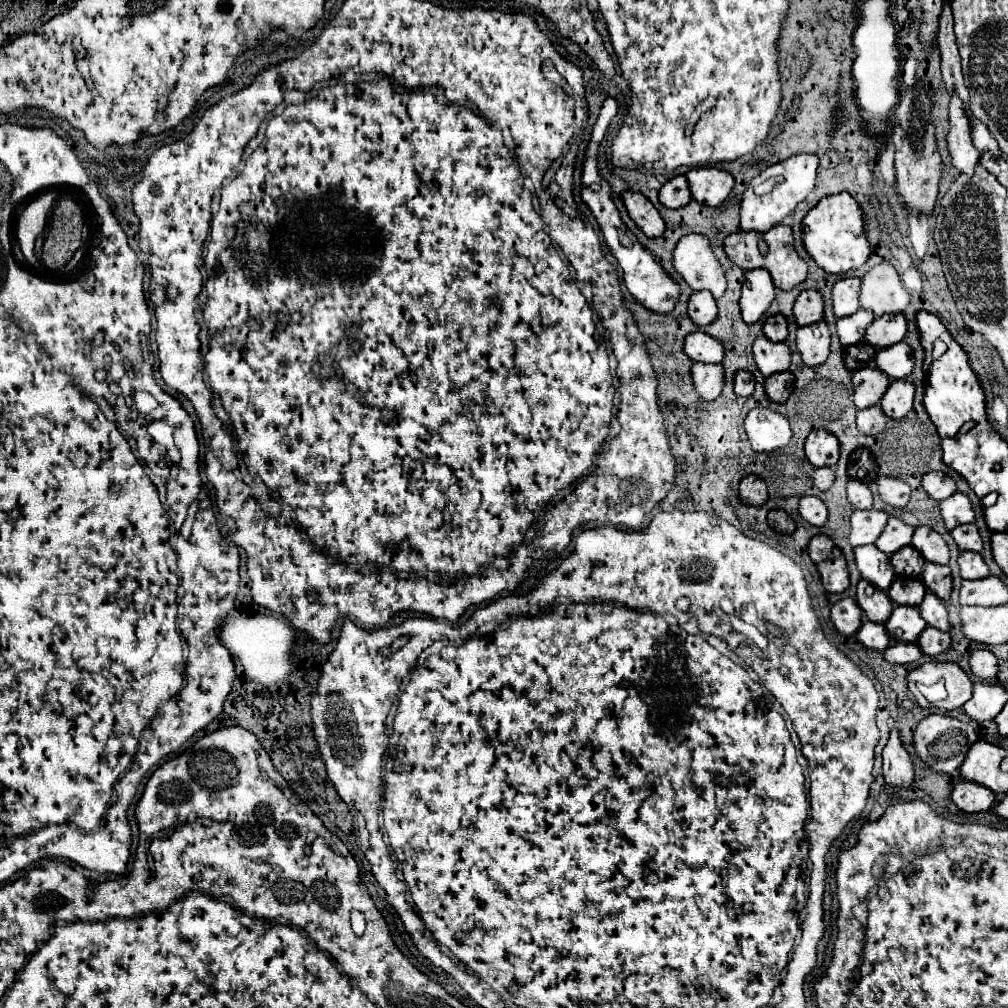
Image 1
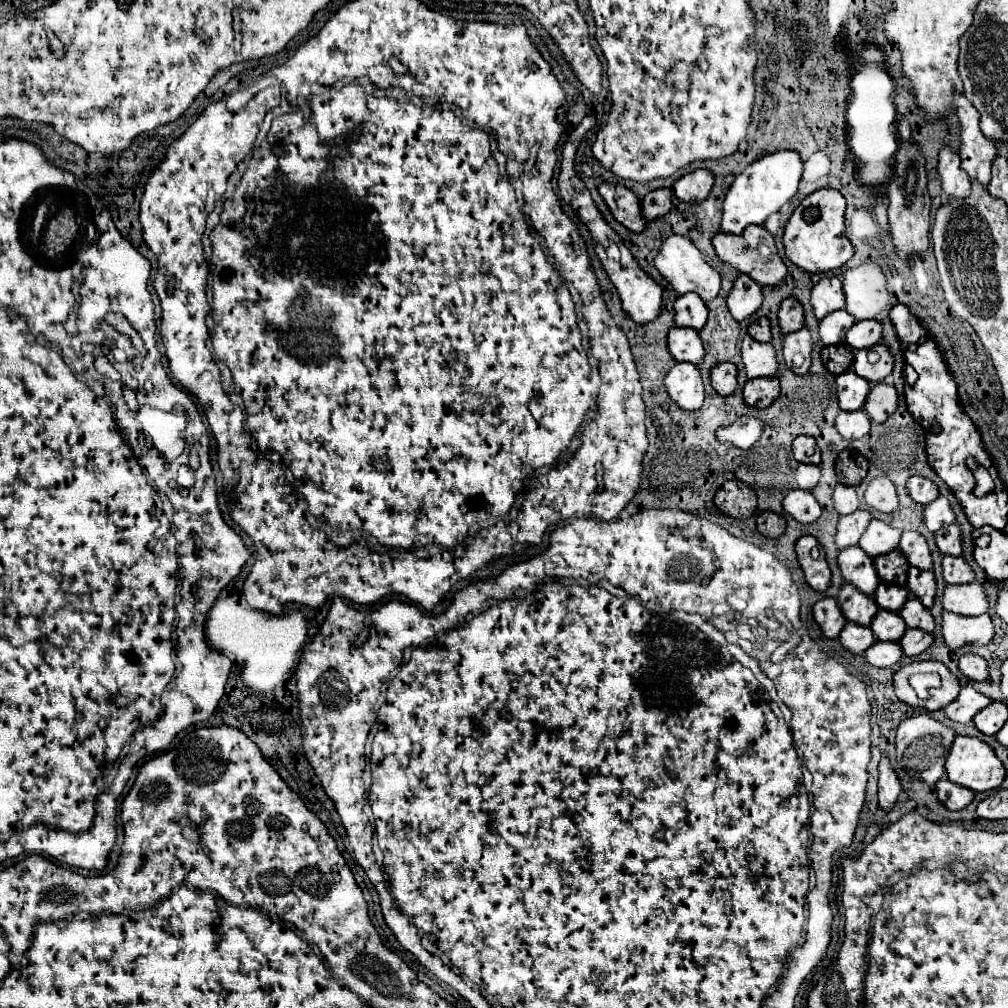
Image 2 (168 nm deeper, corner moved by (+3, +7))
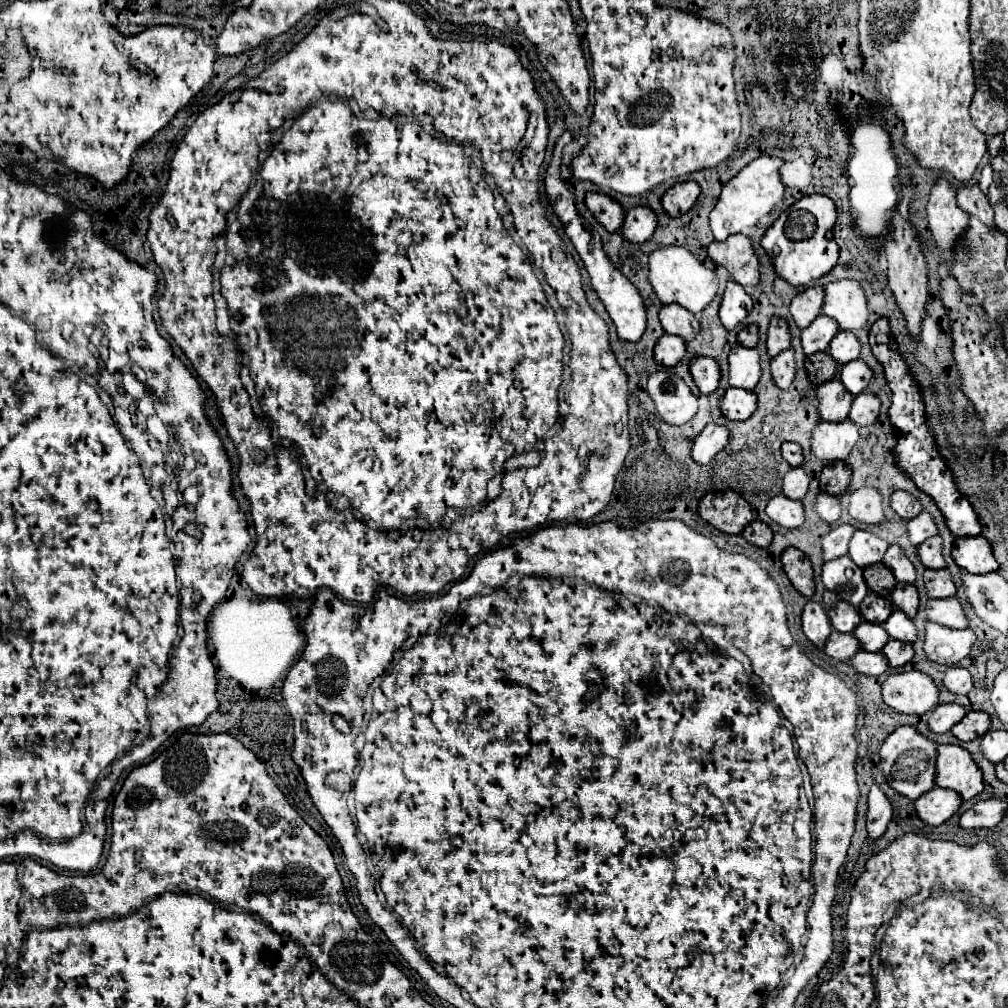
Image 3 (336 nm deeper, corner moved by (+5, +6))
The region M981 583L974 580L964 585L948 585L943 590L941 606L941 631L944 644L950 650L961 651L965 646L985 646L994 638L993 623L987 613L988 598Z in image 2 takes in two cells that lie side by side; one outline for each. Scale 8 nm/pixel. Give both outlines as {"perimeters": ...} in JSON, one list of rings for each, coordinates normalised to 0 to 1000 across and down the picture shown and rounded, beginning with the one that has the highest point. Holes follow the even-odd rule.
{"perimeters":[[[[966,575],[956,580],[940,580],[936,585],[936,606],[956,612],[968,612],[979,607],[980,593],[973,578]]],[[[941,606],[934,610],[934,626],[937,639],[942,645],[953,646],[957,641],[977,641],[986,633],[985,618],[977,607],[968,612],[956,612]]]]}

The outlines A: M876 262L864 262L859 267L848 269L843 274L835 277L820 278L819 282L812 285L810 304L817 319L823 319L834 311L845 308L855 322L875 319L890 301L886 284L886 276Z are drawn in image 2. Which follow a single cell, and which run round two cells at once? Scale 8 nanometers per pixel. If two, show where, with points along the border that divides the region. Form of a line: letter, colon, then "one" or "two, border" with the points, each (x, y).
A: two, border (840, 277), (842, 292), (845, 307)

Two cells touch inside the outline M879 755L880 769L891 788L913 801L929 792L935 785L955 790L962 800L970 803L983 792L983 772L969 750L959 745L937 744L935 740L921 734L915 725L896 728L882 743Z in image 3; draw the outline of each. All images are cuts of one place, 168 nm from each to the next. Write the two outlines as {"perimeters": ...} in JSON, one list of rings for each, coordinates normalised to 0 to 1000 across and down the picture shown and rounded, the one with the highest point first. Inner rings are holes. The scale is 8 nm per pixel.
{"perimeters":[[[[895,719],[889,722],[877,734],[872,745],[872,760],[884,782],[907,795],[928,781],[930,740],[928,734],[914,728],[908,719]]],[[[931,738],[928,779],[947,784],[963,797],[975,786],[975,766],[961,744],[945,738]]]]}

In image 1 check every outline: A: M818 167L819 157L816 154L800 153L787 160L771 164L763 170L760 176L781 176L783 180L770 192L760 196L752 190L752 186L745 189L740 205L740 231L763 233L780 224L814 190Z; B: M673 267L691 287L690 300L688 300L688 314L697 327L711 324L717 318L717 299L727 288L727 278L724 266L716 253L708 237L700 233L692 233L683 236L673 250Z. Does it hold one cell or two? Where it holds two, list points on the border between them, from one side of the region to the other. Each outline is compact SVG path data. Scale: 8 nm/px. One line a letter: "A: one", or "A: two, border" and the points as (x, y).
A: one
B: two, border (692, 292), (703, 289), (716, 299)

